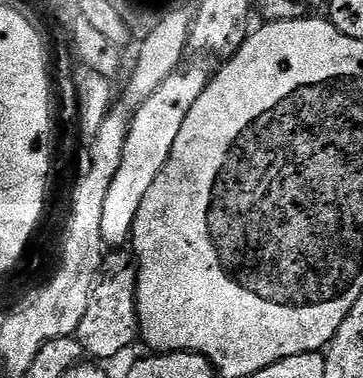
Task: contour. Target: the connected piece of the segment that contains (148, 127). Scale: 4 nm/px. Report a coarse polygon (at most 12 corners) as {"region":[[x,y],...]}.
{"region":[[212,71],[169,75],[135,111],[101,216],[104,247],[130,243]]}

